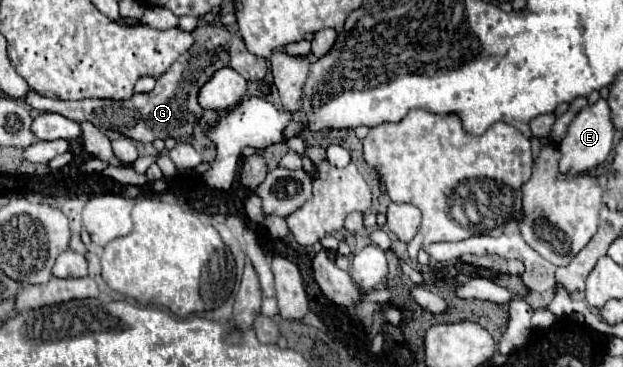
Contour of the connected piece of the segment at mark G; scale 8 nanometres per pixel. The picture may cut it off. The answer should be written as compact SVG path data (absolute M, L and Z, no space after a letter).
M200 25L192 31L196 43L182 55L170 71L162 73L156 79L156 87L148 93L132 95L126 101L114 101L114 99L80 99L80 101L64 101L64 99L54 99L54 97L44 97L38 95L36 91L26 93L26 103L38 111L50 111L50 113L60 113L76 123L90 121L96 127L102 129L112 129L118 131L134 141L142 143L152 143L154 139L184 139L192 135L192 127L196 119L202 115L202 107L198 105L198 91L200 87L214 75L216 69L220 67L232 67L238 71L244 79L262 79L268 71L266 61L262 57L250 55L246 49L244 41L240 35L232 35L226 27L214 27L214 25Z

